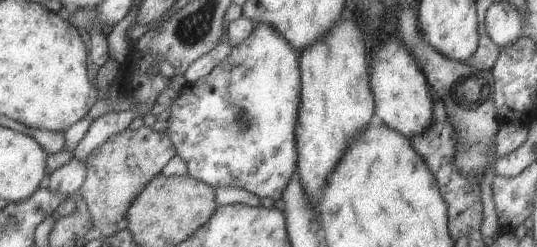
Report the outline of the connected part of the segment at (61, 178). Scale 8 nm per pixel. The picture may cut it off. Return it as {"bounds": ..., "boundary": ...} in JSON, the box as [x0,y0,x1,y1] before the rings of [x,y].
{"bounds":[48,156,87,196],"boundary":[[[74,156],[48,176],[48,188],[64,193],[66,196],[77,195],[77,190],[84,184],[87,177],[87,164]]]}

